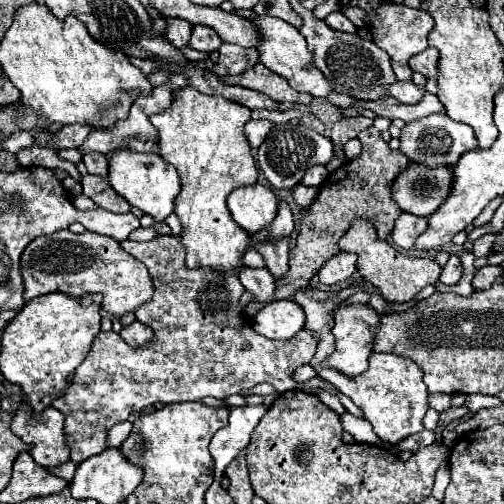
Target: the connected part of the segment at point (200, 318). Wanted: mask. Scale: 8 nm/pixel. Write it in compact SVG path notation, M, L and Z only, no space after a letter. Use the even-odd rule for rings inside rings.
M156 235L152 241L148 243L134 243L134 241L122 241L122 249L126 253L130 253L132 257L136 257L138 261L142 261L148 271L150 271L150 277L152 277L152 283L154 283L154 295L152 299L146 303L146 305L140 305L138 310L134 313L137 320L149 326L154 331L154 337L152 341L146 345L146 347L130 347L126 341L122 341L120 335L116 335L114 331L108 331L108 333L98 333L98 337L94 339L94 345L92 345L92 351L88 353L86 361L74 371L74 379L72 379L72 385L66 389L66 393L58 399L54 399L52 407L56 407L58 411L64 413L66 417L66 423L64 423L64 431L66 431L66 445L70 449L70 461L74 463L82 463L84 459L88 459L90 455L96 455L96 453L102 453L106 449L106 443L108 443L108 431L112 425L116 423L122 423L128 419L128 415L132 411L142 411L144 407L148 405L154 405L156 401L160 403L180 403L180 401L200 401L204 397L214 397L214 399L226 399L230 395L242 395L244 391L256 387L258 383L270 383L274 385L280 393L284 391L290 391L290 389L296 389L296 381L292 379L296 367L300 365L306 365L310 363L310 359L314 357L316 353L316 345L318 341L314 339L314 335L306 329L298 331L292 339L288 341L274 341L274 339L266 339L262 335L258 335L254 329L252 329L252 323L242 315L242 309L240 309L240 297L242 293L246 291L238 279L236 273L214 273L214 269L188 269L186 263L184 263L184 249L182 249L182 241L178 235Z

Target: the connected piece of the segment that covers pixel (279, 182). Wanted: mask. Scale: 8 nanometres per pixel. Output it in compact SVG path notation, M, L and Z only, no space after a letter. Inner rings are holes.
M284 123L284 125L276 125L268 133L266 141L258 149L256 159L258 159L260 171L264 173L266 181L274 189L292 189L302 181L306 169L314 165L326 165L332 159L332 155L334 155L334 147L326 137L322 137L310 127L302 127L300 123L294 123L294 125Z

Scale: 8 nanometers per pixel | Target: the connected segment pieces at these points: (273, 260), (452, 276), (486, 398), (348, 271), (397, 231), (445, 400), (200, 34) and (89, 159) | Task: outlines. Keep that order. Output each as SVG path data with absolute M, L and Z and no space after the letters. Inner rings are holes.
M282 237L282 241L266 241L266 245L254 245L254 249L264 257L268 271L280 279L288 271L288 251L290 251L290 239Z
M450 255L446 267L442 269L442 275L440 275L440 283L444 285L456 285L462 277L462 263L460 263L460 257L458 255Z
M474 393L474 395L468 395L466 399L466 407L470 409L470 413L476 413L484 407L496 407L500 405L502 401L498 397L490 397L490 395L482 395L482 393Z
M340 251L322 265L322 269L318 271L318 277L320 277L322 285L336 285L340 281L346 281L354 271L356 271L354 253Z
M402 213L392 229L392 239L398 247L402 249L412 249L416 239L420 237L420 233L426 231L428 219L426 217L416 217L410 213Z
M430 393L428 395L428 405L441 413L451 407L452 395L446 393Z
M194 25L192 27L192 37L190 37L190 45L196 51L218 51L222 45L222 39L218 37L218 33L214 33L214 29L206 27L206 25Z
M86 153L82 161L84 161L88 173L108 177L108 157L106 155L102 155L102 153Z

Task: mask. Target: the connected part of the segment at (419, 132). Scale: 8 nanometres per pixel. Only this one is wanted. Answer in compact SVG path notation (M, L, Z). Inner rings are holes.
M436 113L436 115L428 115L422 119L416 119L412 123L406 123L406 127L402 129L400 135L400 151L406 153L406 157L410 161L418 161L430 169L446 165L452 167L458 163L458 159L470 151L478 147L478 141L474 137L474 131L458 121L450 121L450 117L446 117L446 113Z

